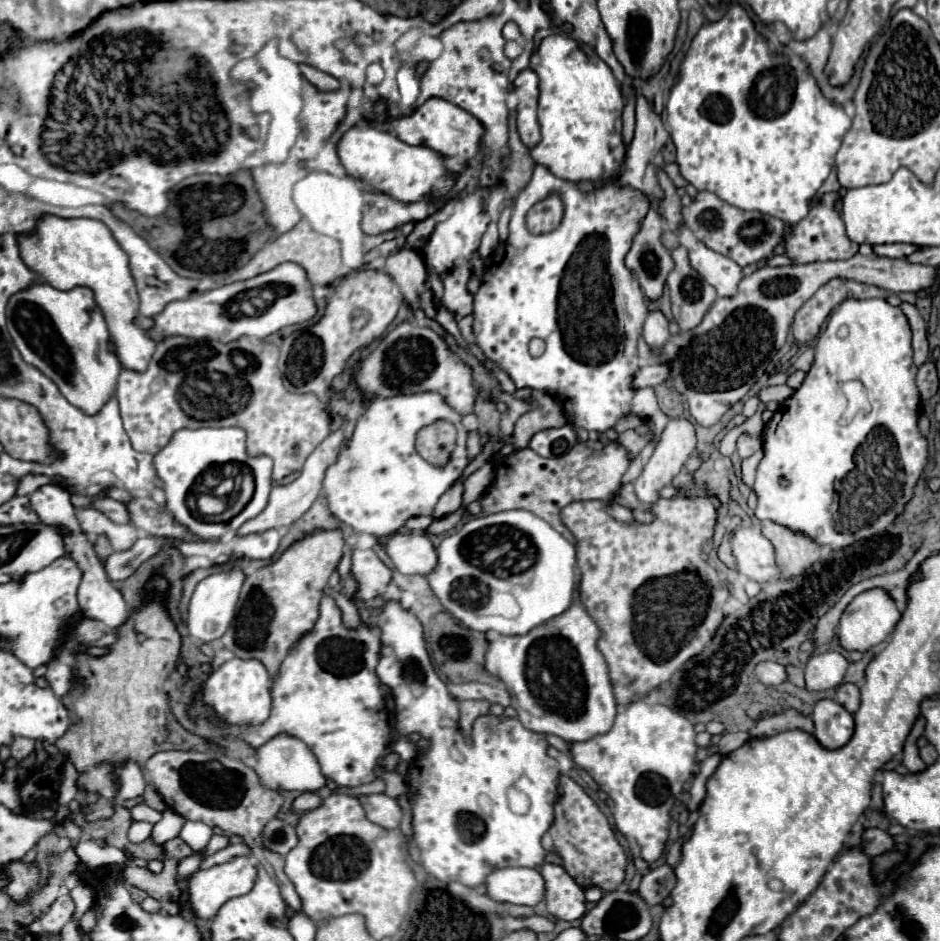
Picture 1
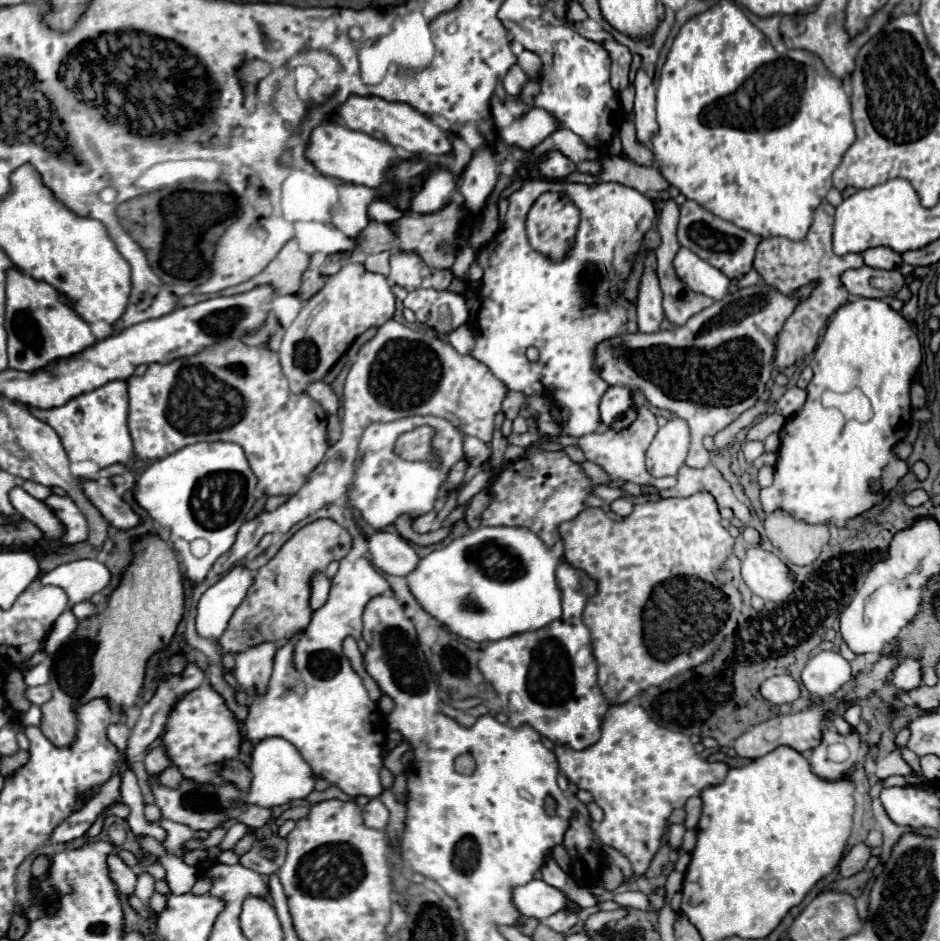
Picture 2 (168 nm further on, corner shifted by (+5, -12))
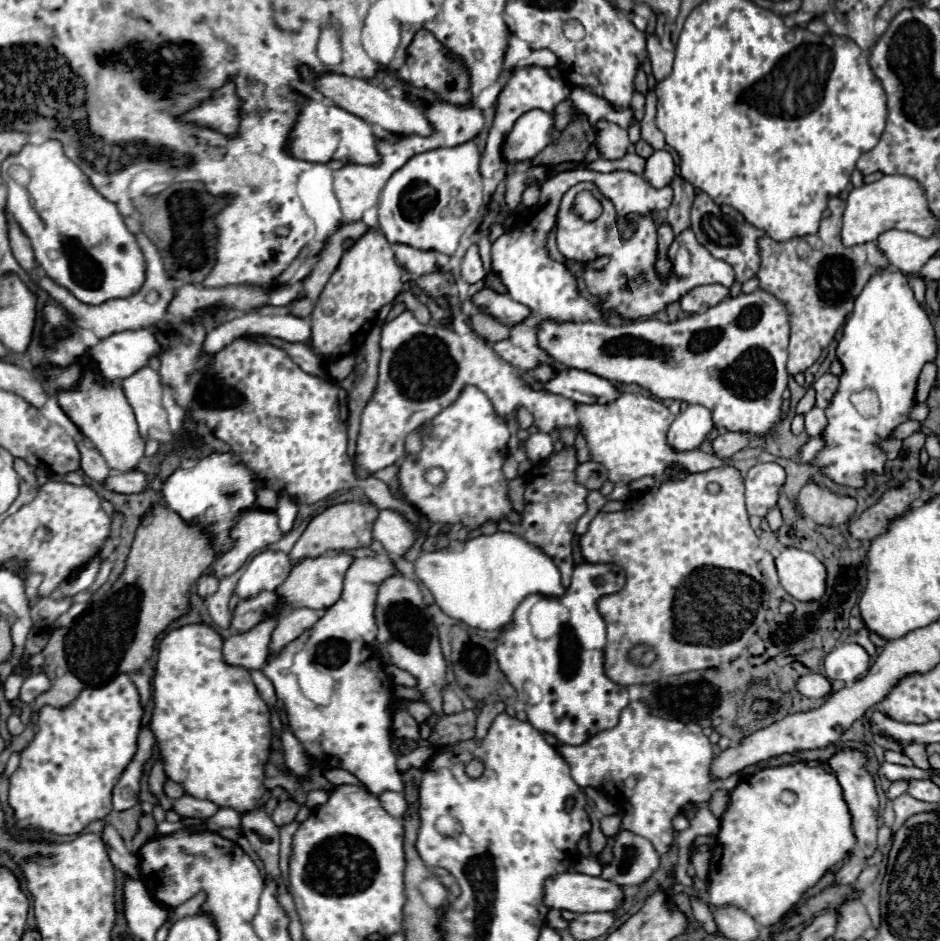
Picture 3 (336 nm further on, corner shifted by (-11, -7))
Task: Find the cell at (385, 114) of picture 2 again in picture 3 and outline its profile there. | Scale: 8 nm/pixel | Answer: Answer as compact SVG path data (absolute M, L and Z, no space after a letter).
M300 68L300 74L304 78L304 82L310 82L318 92L322 92L324 96L328 96L330 100L334 100L336 106L344 108L346 112L362 118L368 124L376 124L388 132L400 134L400 136L410 136L410 134L418 134L418 136L430 136L434 130L430 126L430 122L426 120L424 112L416 106L412 106L408 100L404 98L392 98L384 88L376 86L374 82L368 80L360 80L360 78L348 78L348 76L338 76L338 74L324 74L324 76L316 76L312 74L308 68Z

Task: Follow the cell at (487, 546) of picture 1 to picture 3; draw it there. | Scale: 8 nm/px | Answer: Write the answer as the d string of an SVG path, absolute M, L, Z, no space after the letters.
M496 532L466 540L458 552L424 552L414 568L444 614L478 630L504 630L512 626L514 610L530 594L560 598L566 592L554 560L514 532Z

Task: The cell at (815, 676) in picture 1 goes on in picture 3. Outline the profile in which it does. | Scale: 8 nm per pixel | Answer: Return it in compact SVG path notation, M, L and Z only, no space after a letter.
M842 644L836 646L824 660L824 670L828 680L842 680L846 684L858 680L862 674L866 674L870 666L870 656L866 650L858 644Z

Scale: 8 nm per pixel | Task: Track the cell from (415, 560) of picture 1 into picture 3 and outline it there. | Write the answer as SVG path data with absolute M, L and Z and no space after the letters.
M380 510L372 536L384 546L390 556L406 556L416 542L414 528L394 510Z

